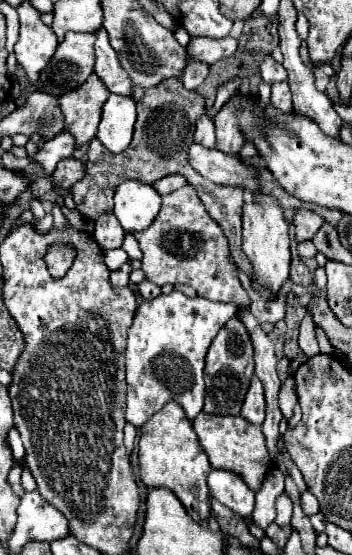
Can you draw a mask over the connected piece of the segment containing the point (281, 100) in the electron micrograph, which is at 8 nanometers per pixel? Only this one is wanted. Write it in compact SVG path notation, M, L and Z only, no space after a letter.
M280 82L280 84L274 84L272 86L272 106L278 108L280 112L284 114L292 114L292 92L288 90L288 84L286 82Z

